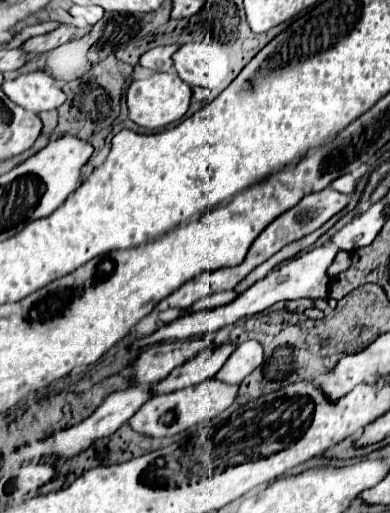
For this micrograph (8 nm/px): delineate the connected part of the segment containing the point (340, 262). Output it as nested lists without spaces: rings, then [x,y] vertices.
[[[339,253],[339,257],[335,257],[335,261],[331,263],[331,277],[347,271],[351,265],[351,257],[347,253]]]

